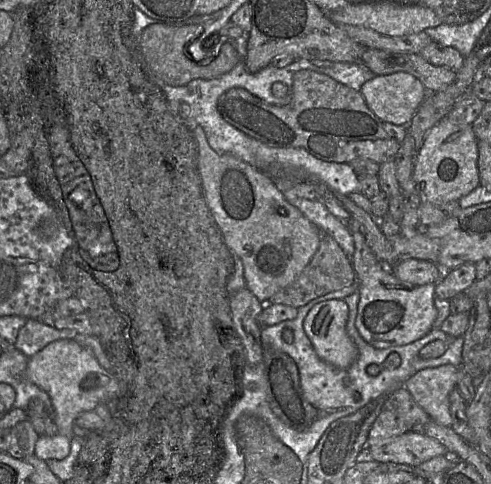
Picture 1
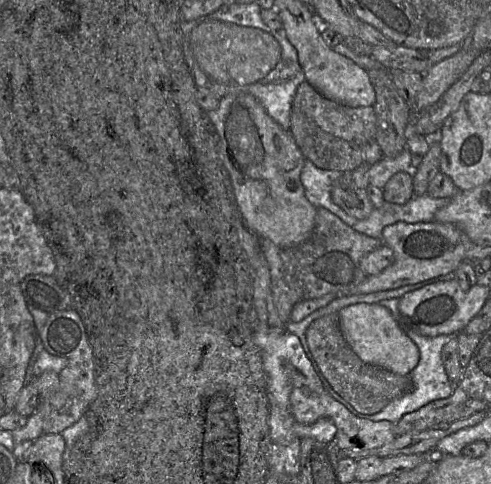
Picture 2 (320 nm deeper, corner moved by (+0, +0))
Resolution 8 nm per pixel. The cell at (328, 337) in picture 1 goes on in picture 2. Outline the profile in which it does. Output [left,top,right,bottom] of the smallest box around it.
[338,303,419,375]

